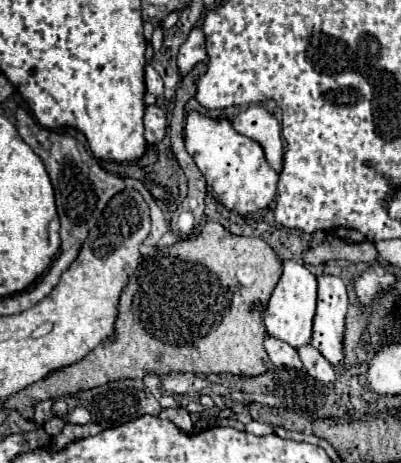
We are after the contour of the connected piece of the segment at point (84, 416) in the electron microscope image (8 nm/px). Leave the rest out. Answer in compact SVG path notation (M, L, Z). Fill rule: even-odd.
M76 407L72 413L68 413L66 421L70 425L86 425L86 423L90 423L90 413L84 407Z

